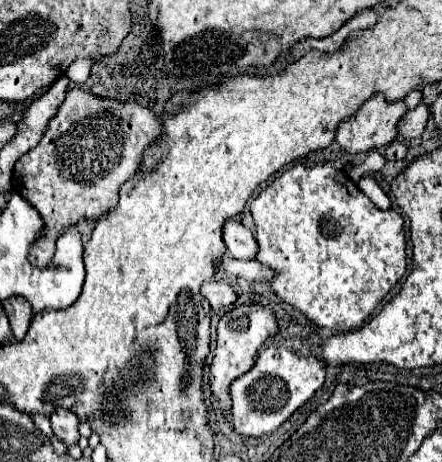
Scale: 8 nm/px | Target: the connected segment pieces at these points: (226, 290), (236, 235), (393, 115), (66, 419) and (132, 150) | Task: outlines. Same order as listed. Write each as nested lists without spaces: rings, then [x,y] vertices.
[[[209,280],[201,286],[201,294],[209,300],[213,310],[221,310],[231,306],[237,300],[237,294],[233,290],[233,286],[221,282],[221,280]]]
[[[229,220],[223,228],[223,240],[233,258],[253,260],[259,252],[259,244],[249,228],[245,228],[239,220]]]
[[[375,94],[353,116],[349,116],[347,120],[343,120],[337,126],[335,142],[351,154],[371,152],[371,150],[377,150],[381,146],[387,146],[397,138],[397,122],[401,120],[401,116],[405,116],[405,112],[407,112],[407,106],[403,100],[389,102],[389,100],[385,100],[383,94]]]
[[[59,408],[51,414],[49,420],[51,420],[51,428],[59,440],[63,440],[65,444],[77,444],[77,440],[79,440],[79,430],[77,430],[79,418],[71,410]]]
[[[73,88],[67,92],[57,116],[51,120],[43,140],[21,156],[13,168],[13,186],[17,194],[21,194],[43,218],[43,234],[31,244],[27,260],[39,268],[45,268],[55,253],[55,240],[59,238],[61,230],[69,224],[77,224],[79,220],[97,220],[117,204],[117,192],[123,182],[127,182],[141,166],[143,150],[153,144],[159,136],[161,124],[157,122],[155,114],[137,104],[137,102],[123,102],[113,98],[101,98],[93,92]]]

